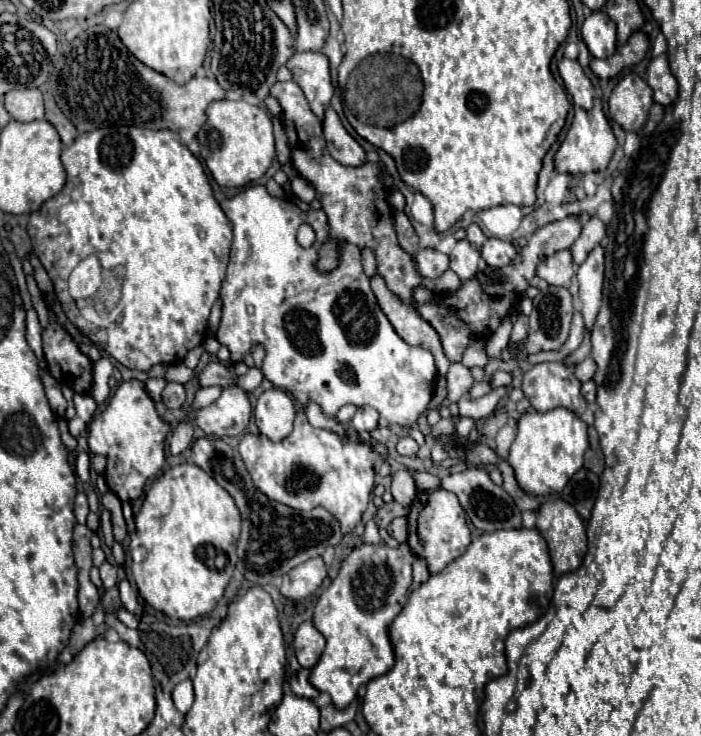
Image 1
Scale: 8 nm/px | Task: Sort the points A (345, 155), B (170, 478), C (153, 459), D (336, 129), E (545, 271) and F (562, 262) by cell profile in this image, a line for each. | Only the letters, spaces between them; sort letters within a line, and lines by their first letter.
A D
B
C
E F

